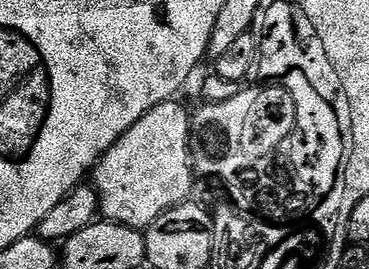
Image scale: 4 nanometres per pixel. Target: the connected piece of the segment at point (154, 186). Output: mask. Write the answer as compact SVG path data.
M176 99L163 101L146 111L92 170L90 181L100 196L99 216L103 220L143 231L158 215L191 198L188 196L192 193L194 178L190 151L192 119L189 110L184 110L178 102Z

